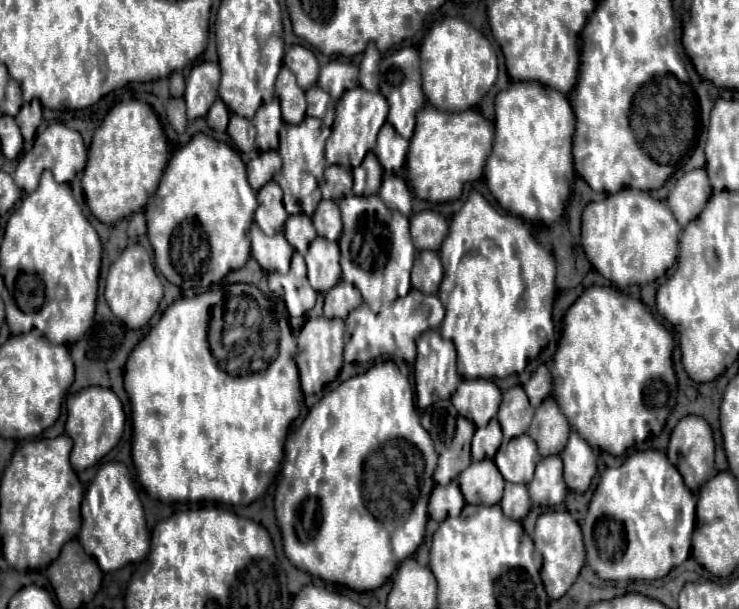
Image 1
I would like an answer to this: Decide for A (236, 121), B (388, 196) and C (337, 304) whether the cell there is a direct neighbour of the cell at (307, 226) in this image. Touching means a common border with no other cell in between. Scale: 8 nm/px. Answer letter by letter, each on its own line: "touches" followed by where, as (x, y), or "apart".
A: apart
B: apart
C: apart

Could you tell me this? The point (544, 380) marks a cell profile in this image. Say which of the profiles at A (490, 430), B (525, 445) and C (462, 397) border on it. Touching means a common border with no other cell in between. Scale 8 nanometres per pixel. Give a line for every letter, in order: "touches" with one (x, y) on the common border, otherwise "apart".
A: apart
B: apart
C: apart

